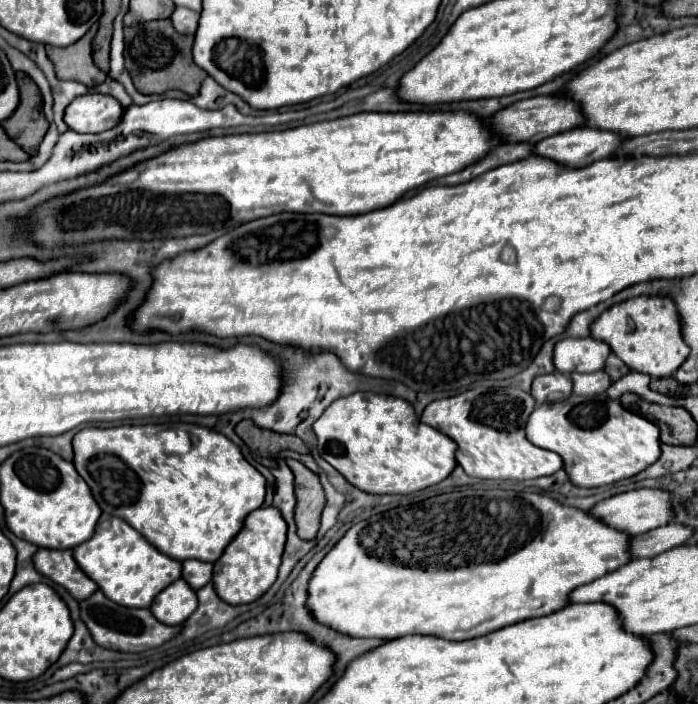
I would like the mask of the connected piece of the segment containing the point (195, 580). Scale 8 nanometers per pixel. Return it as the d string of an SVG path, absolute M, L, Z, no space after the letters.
M186 560L186 562L182 562L182 578L194 590L200 590L212 578L212 564L200 562L200 560Z

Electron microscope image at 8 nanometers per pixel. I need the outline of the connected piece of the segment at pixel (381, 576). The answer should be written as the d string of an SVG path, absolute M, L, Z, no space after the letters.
M462 488L450 494L438 494L424 502L408 504L392 508L384 514L374 514L366 520L358 520L350 526L350 530L332 546L332 550L322 558L322 562L312 572L312 578L308 582L308 612L312 618L324 626L330 626L332 630L340 634L348 634L352 638L382 638L382 640L394 640L408 634L424 634L424 636L438 636L452 642L462 642L470 638L484 636L488 632L494 632L498 628L504 628L508 624L516 624L528 618L546 616L554 610L560 610L566 606L568 594L586 584L592 582L608 572L614 572L616 568L624 566L632 558L624 552L624 542L630 536L622 536L620 532L604 526L598 518L592 518L588 512L578 508L560 506L548 496L532 494L532 492L514 492L514 490L484 490L484 488Z

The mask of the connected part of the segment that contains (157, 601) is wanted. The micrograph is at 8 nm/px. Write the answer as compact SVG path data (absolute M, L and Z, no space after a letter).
M180 578L164 588L152 602L150 612L166 626L180 626L196 610L196 592Z

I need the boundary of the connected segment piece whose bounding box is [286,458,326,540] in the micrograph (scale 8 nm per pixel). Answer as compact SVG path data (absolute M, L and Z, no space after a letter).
M286 458L286 464L294 474L294 494L296 494L294 520L298 526L298 536L302 540L314 540L320 528L320 514L326 504L322 484L318 476L298 460Z

